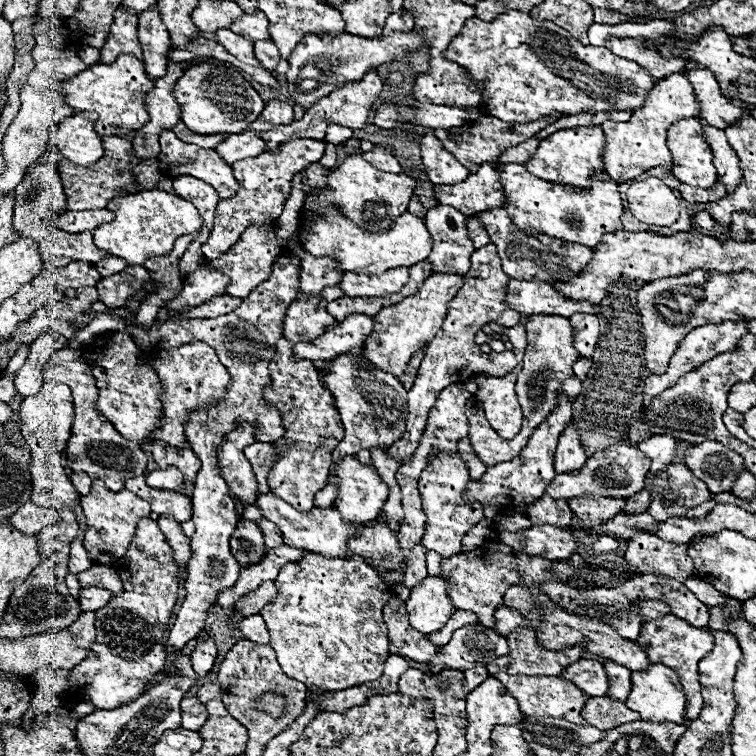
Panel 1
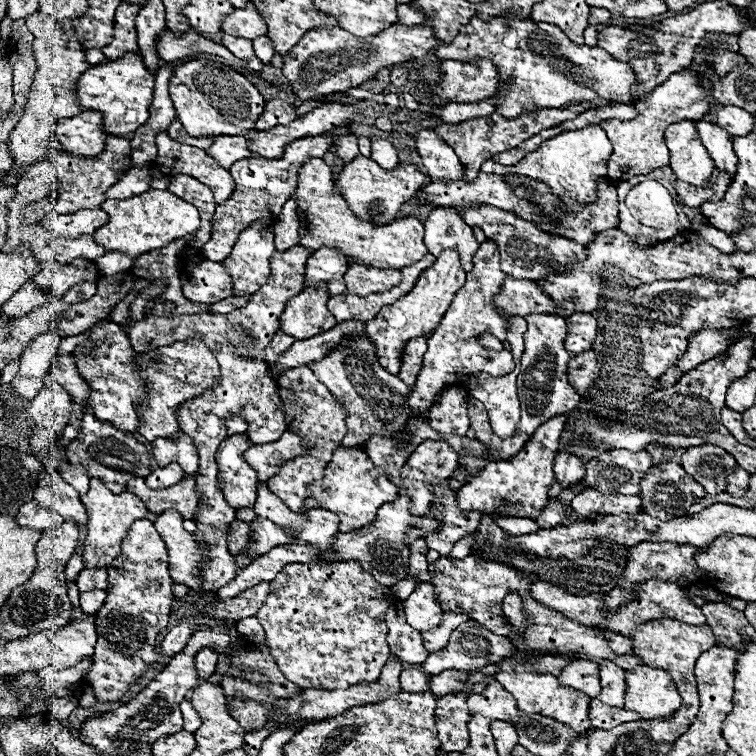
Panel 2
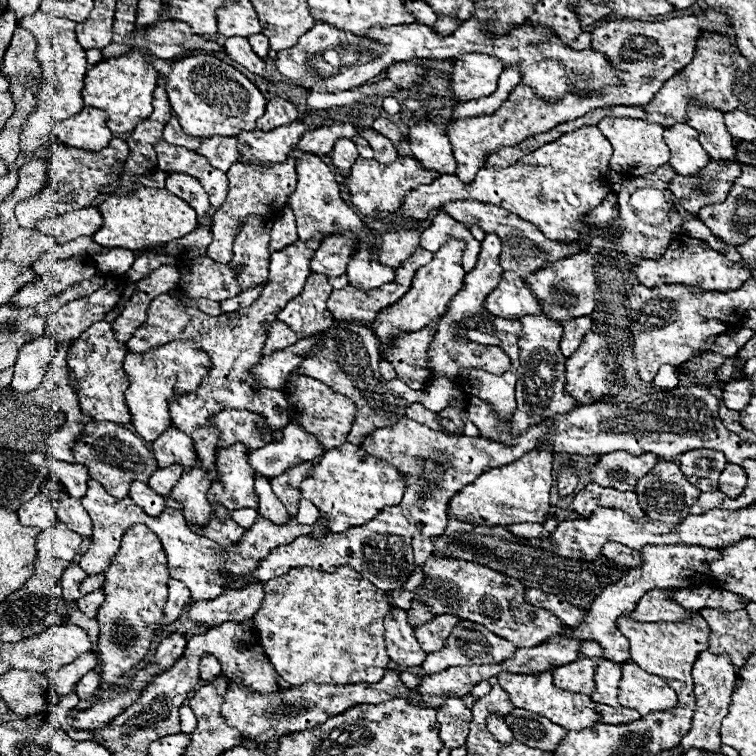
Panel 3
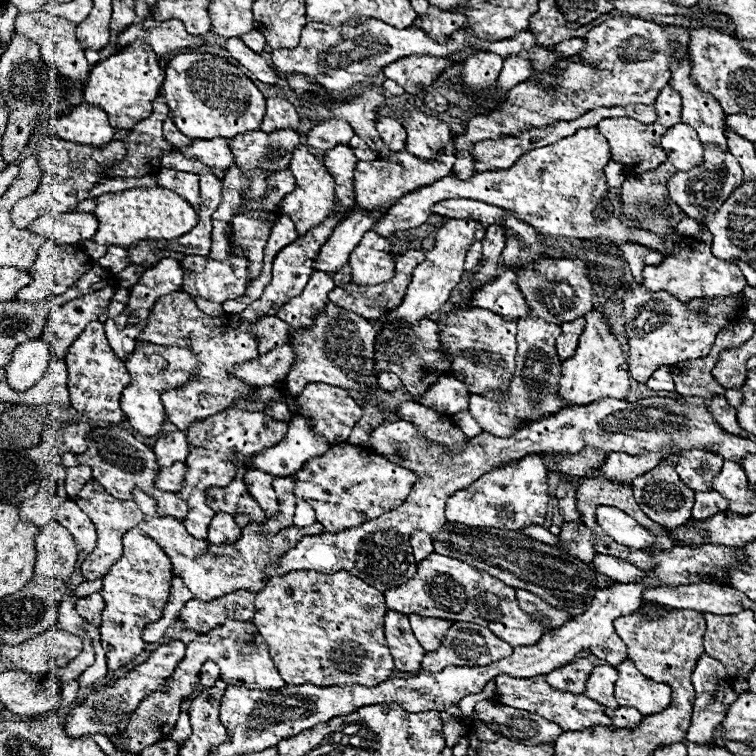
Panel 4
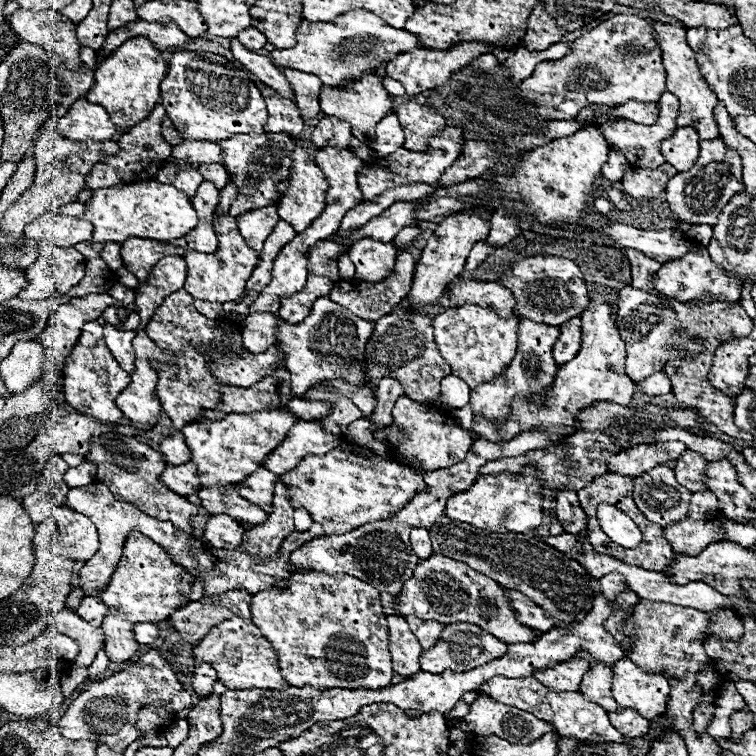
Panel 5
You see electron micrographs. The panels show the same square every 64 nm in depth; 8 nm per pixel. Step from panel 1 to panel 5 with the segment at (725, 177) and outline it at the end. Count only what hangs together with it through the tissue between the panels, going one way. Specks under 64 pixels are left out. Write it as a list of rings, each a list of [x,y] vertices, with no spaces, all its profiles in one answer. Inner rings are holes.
[[[652,12],[650,14],[652,20],[662,22],[662,24],[654,24],[656,30],[656,38],[658,44],[662,46],[662,60],[664,60],[664,68],[666,68],[666,90],[676,94],[680,100],[680,114],[678,114],[678,126],[692,126],[696,128],[700,140],[714,140],[718,138],[718,124],[714,118],[714,108],[718,104],[716,94],[708,88],[708,84],[702,80],[698,66],[696,66],[696,56],[690,50],[690,46],[686,44],[686,28],[684,24],[680,24],[676,18],[666,16],[662,12]]]

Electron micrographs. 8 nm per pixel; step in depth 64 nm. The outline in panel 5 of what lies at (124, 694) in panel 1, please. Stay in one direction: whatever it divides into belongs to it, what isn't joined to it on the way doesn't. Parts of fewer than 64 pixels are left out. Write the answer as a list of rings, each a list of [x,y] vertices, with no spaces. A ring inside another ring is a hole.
[[[126,538],[122,560],[118,562],[114,574],[110,576],[108,586],[102,590],[102,600],[108,606],[108,614],[104,616],[102,630],[106,634],[104,650],[114,664],[128,662],[138,652],[138,642],[134,638],[132,628],[138,622],[160,622],[166,620],[174,610],[182,608],[186,602],[182,600],[184,592],[190,592],[190,576],[182,572],[170,554],[152,542],[150,538]]]

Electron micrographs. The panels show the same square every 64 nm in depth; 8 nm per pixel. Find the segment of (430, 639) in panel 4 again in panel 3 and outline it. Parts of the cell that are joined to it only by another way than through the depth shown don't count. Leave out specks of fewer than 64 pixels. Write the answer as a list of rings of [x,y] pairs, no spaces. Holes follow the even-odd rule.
[[[436,616],[436,620],[432,620],[430,624],[414,628],[422,650],[424,652],[438,652],[438,650],[442,650],[444,644],[446,644],[446,636],[450,636],[452,628],[458,622],[460,622],[458,616]]]

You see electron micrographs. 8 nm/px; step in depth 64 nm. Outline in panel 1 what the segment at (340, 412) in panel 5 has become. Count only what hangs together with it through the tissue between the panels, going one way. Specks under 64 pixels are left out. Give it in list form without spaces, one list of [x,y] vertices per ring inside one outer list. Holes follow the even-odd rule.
[[[280,338],[276,344],[276,354],[270,362],[270,380],[272,384],[264,388],[264,400],[278,408],[286,432],[280,440],[272,442],[280,456],[268,474],[268,486],[294,508],[308,512],[314,508],[314,494],[326,486],[328,470],[332,466],[332,450],[344,438],[340,414],[334,406],[332,394],[320,382],[314,362],[294,360],[292,346],[286,338]],[[322,436],[328,438],[326,444],[322,442]]]

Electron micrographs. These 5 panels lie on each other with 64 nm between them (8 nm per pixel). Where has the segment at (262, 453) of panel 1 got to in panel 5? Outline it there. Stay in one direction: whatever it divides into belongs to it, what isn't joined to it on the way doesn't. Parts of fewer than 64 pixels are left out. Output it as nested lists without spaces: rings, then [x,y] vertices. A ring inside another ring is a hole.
[[[296,420],[294,428],[290,428],[286,440],[282,440],[282,444],[278,448],[274,448],[274,452],[270,452],[270,456],[266,456],[262,466],[266,470],[274,472],[276,476],[282,476],[282,472],[290,472],[290,468],[298,466],[302,456],[310,456],[310,454],[322,456],[342,444],[346,444],[346,440],[324,432],[320,422]]]

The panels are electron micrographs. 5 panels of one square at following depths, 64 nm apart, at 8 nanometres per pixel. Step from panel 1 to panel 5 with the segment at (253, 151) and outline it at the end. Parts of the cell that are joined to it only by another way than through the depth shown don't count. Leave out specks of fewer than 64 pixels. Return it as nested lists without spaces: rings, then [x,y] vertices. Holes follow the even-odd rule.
[[[186,138],[184,144],[172,146],[172,158],[192,162],[192,164],[222,164],[224,150],[218,142],[204,142]]]

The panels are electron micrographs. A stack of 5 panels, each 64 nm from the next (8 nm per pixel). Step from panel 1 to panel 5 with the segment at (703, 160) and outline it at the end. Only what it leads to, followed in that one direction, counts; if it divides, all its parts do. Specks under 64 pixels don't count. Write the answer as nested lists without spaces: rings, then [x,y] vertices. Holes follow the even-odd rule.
[[[678,126],[672,132],[672,136],[662,142],[662,156],[678,172],[690,170],[696,164],[698,156],[700,156],[696,130],[688,128],[688,126]]]

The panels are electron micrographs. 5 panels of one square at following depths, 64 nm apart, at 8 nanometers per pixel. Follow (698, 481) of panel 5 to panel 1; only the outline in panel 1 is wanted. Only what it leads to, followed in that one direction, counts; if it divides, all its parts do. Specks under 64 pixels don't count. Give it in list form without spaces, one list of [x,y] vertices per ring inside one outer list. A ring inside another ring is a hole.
[[[716,440],[690,446],[684,454],[684,460],[694,476],[706,482],[712,494],[730,492],[738,472],[746,472],[744,458],[724,444],[718,444]]]

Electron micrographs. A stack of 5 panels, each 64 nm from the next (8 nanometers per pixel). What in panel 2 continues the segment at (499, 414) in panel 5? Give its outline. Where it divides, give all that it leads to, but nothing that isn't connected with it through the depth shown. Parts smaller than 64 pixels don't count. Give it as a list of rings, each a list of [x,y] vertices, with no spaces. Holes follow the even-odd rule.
[[[530,314],[530,316],[526,316],[526,322],[528,322],[528,330],[524,334],[526,350],[522,356],[522,368],[520,368],[520,376],[518,376],[518,398],[522,404],[522,422],[518,426],[518,432],[508,440],[498,438],[490,428],[490,420],[488,420],[488,414],[486,414],[482,402],[474,400],[474,398],[470,398],[470,402],[468,402],[470,426],[476,432],[476,438],[482,444],[486,444],[486,460],[488,462],[508,460],[508,458],[516,456],[540,424],[544,424],[548,418],[552,418],[556,414],[566,414],[566,412],[574,410],[580,402],[578,390],[574,390],[574,386],[568,382],[568,362],[572,360],[574,354],[570,354],[564,346],[564,338],[568,334],[566,320],[556,314]]]

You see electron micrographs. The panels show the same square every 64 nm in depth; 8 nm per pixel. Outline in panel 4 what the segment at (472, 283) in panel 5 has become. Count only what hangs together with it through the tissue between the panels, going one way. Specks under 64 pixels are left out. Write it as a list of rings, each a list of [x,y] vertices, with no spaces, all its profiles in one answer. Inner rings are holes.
[[[508,270],[502,272],[496,282],[480,288],[474,294],[474,304],[478,308],[490,308],[490,312],[498,312],[498,316],[506,316],[506,320],[518,320],[518,316],[528,316],[530,306],[526,304],[516,282],[508,280]]]

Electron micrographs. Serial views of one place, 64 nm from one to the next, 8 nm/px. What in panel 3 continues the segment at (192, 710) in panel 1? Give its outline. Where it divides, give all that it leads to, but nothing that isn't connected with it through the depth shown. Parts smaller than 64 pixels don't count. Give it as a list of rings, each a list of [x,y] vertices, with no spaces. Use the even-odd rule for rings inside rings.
[[[182,704],[182,708],[180,708],[180,724],[182,724],[182,728],[180,728],[182,734],[192,734],[198,724],[194,712],[186,704]]]

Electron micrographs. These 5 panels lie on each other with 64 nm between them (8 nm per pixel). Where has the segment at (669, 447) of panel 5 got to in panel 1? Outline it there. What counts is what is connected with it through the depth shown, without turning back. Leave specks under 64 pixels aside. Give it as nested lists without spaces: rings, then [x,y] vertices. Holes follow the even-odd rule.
[[[614,444],[602,452],[596,452],[586,460],[586,464],[570,474],[556,474],[552,484],[546,488],[548,496],[554,498],[574,498],[574,496],[610,496],[610,498],[628,498],[644,488],[644,478],[650,470],[650,460],[642,452],[626,444]]]

